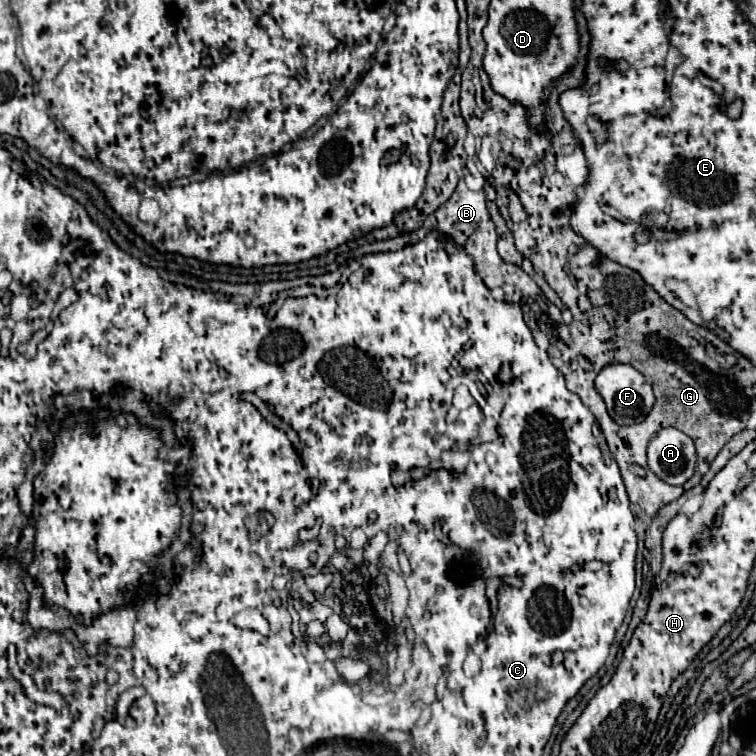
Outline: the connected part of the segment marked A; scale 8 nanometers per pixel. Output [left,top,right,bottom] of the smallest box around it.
[647,428,695,486]

